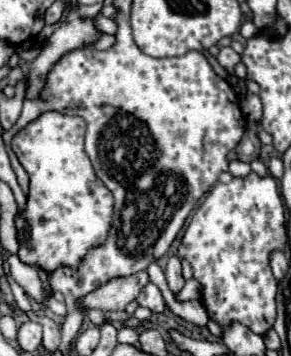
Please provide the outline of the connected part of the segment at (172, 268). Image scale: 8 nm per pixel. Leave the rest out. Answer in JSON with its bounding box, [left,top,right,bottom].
[165,257,185,293]

